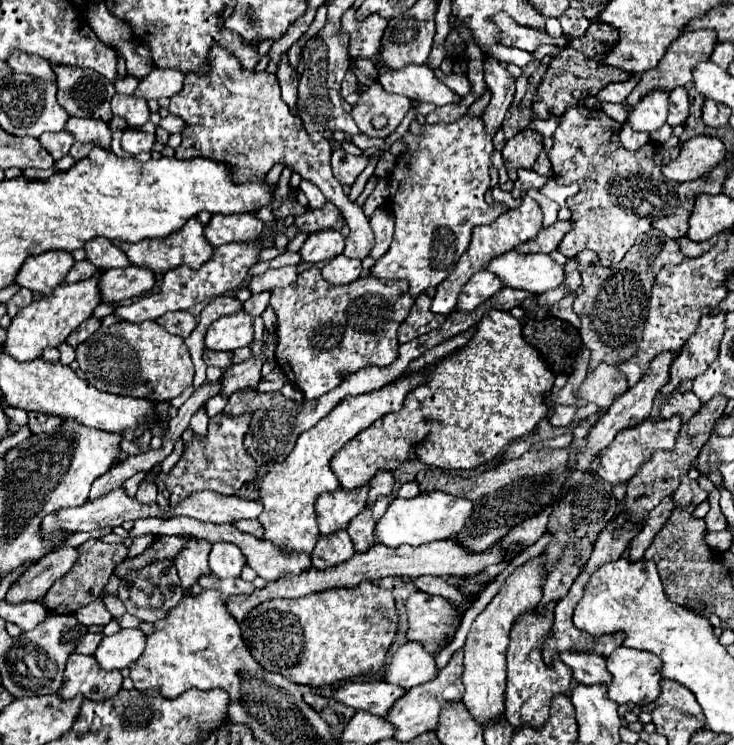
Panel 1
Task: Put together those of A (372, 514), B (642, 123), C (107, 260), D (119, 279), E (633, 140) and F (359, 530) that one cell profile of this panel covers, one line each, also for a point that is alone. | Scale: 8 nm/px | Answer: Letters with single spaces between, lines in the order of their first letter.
A F
B
C
D
E

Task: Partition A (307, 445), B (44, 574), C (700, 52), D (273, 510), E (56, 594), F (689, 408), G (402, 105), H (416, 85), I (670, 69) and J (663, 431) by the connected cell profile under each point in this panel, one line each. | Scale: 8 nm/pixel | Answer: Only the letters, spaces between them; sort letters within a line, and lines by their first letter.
A D
B
C I
E
F
G
H
J

